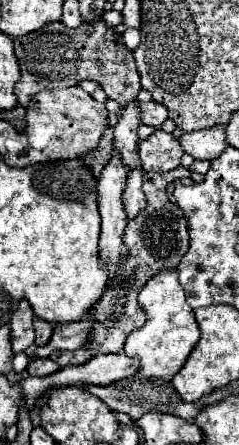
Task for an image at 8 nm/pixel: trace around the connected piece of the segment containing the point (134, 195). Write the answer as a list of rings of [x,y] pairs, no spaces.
[[[133,170],[133,174],[127,176],[127,184],[123,190],[123,208],[127,212],[127,220],[133,220],[147,206],[141,182],[143,182],[143,170]]]

